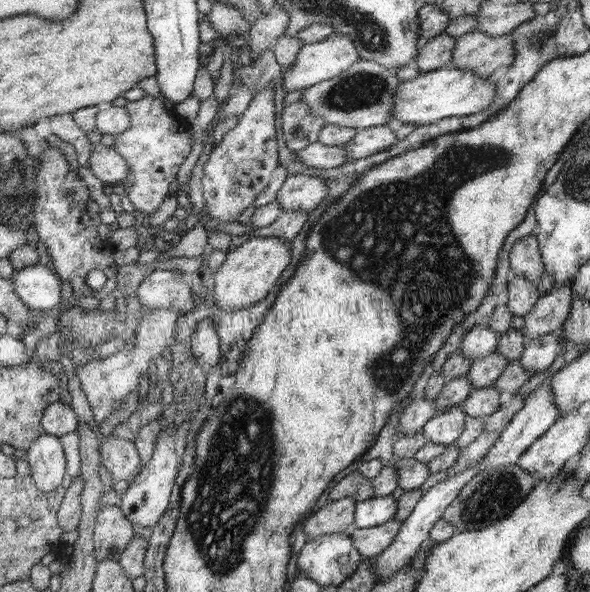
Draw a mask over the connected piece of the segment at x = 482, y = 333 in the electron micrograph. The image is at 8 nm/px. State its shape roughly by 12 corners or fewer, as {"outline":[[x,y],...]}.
{"outline":[[473,326],[460,350],[471,362],[496,351],[500,334]]}

